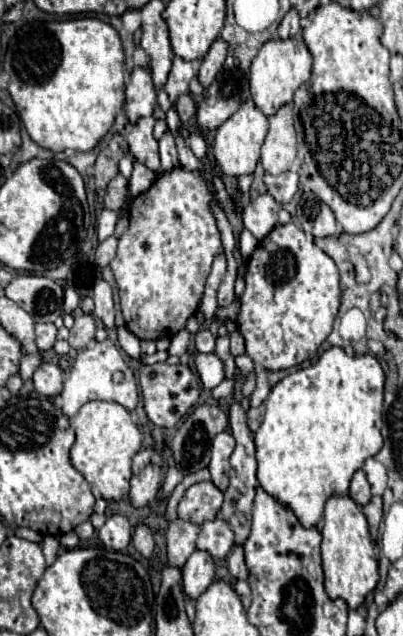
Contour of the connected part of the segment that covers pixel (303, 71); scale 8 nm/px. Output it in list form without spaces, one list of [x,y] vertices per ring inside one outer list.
[[[289,38],[289,40],[269,40],[261,46],[259,54],[251,64],[251,100],[255,106],[265,114],[273,116],[281,106],[293,102],[293,92],[305,84],[311,76],[311,54],[303,40]]]

